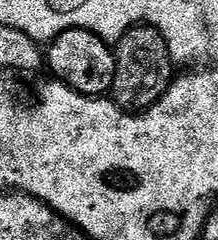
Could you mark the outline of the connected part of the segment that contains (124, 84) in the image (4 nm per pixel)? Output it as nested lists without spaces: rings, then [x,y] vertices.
[[[81,28],[66,30],[50,41],[46,48],[46,68],[47,64],[59,83],[74,89],[78,94],[100,98],[112,90],[110,93],[112,103],[132,114],[143,112],[152,104],[157,104],[164,97],[164,91],[169,85],[167,82],[140,80],[138,76],[114,80],[116,54],[110,47],[109,41]]]

